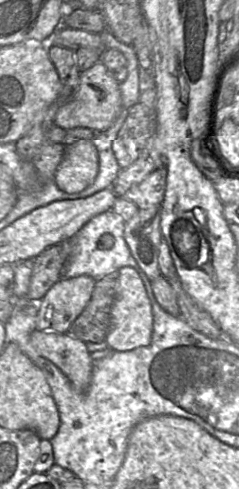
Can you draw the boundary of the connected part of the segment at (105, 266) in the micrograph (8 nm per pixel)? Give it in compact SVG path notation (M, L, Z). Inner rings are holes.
M112 209L94 216L75 234L74 253L64 265L65 278L88 275L96 281L118 271L122 267L131 267L139 277L147 277L141 270L126 243L124 237L125 221Z

